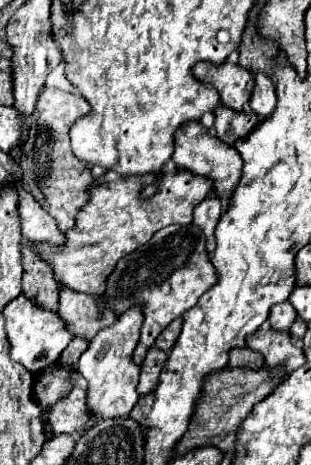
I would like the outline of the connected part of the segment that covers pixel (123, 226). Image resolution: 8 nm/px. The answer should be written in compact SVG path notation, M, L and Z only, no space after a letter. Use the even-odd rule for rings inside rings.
M176 168L176 172L126 176L104 182L90 190L88 204L76 216L76 228L66 234L62 248L34 246L36 252L54 268L54 276L72 290L100 296L106 290L106 278L114 272L118 258L134 252L138 242L148 242L154 232L168 224L190 224L192 210L212 192L208 178L198 178L188 170ZM158 182L156 194L142 198L142 190L148 184Z

